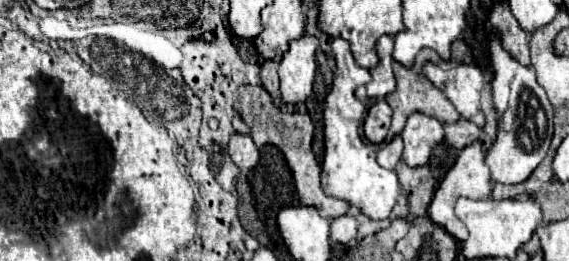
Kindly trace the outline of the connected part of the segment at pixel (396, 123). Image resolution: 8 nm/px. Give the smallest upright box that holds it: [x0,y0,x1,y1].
[385,63,459,143]

